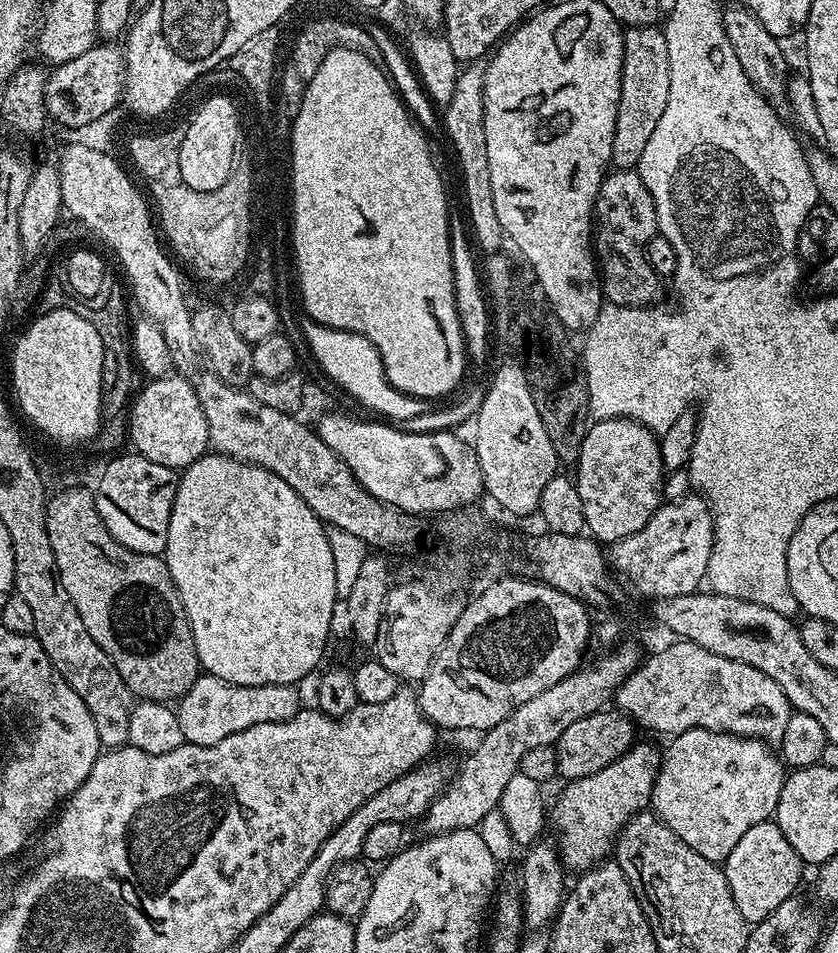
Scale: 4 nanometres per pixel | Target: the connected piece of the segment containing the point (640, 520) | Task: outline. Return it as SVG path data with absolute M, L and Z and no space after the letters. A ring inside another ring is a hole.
M624 416L596 420L584 436L580 456L574 465L585 529L608 546L642 530L662 503L665 475L657 433Z

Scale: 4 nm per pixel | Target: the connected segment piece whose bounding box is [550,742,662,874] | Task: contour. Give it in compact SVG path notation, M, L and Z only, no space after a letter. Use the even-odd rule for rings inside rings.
M633 743L622 758L610 762L598 774L567 781L564 789L550 804L550 824L556 827L555 847L565 869L583 874L597 864L607 861L616 843L616 837L631 816L645 811L651 805L656 776L660 773L661 749L652 744Z

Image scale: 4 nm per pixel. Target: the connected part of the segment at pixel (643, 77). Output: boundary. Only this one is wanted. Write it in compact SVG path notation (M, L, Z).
M656 26L628 28L624 32L622 46L622 86L618 98L618 118L614 122L612 147L612 164L617 169L632 170L639 165L642 150L646 150L646 142L650 142L650 134L654 134L654 126L658 126L658 118L662 118L662 110L666 110L666 98L670 98L670 50L666 50L663 31Z

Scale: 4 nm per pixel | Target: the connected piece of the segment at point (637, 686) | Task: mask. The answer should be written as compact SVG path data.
M677 639L676 644L656 652L645 659L622 682L614 697L614 704L619 711L632 719L633 724L641 729L649 728L652 732L665 732L665 737L677 736L680 732L705 728L711 732L725 732L731 736L745 736L761 740L769 746L779 746L782 733L786 731L786 722L793 714L786 694L782 694L782 686L774 682L762 670L754 670L754 666L746 666L746 662L734 658L722 658L722 654L714 654L688 640Z

